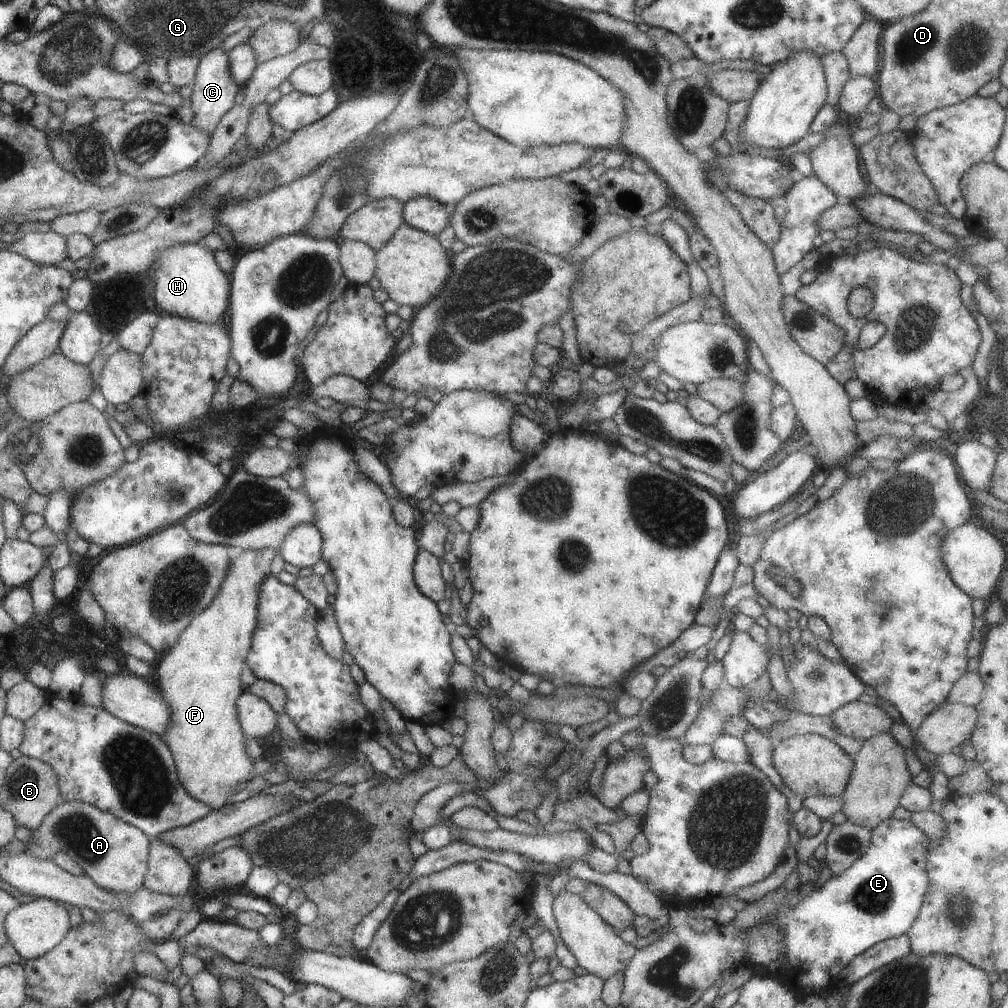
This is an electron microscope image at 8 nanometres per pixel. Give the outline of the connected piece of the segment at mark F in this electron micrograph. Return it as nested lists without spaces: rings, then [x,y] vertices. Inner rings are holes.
[[[275,547],[245,549],[229,561],[226,574],[214,599],[181,631],[176,643],[165,652],[157,670],[157,690],[170,709],[170,723],[162,738],[170,750],[176,777],[192,799],[197,799],[210,810],[227,805],[229,798],[245,785],[254,760],[246,753],[246,736],[241,732],[236,711],[236,700],[243,692],[241,671],[255,628],[258,586],[268,574],[271,559],[278,554]]]

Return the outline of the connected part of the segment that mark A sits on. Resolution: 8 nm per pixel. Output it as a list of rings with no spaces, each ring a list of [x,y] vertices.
[[[61,801],[43,817],[37,828],[30,830],[27,842],[24,842],[24,853],[36,860],[51,861],[53,854],[63,851],[72,858],[85,876],[92,880],[94,885],[101,887],[104,891],[113,891],[120,895],[130,895],[142,884],[146,873],[146,858],[150,840],[138,828],[124,823],[108,812],[100,811],[98,808],[79,801]]]

